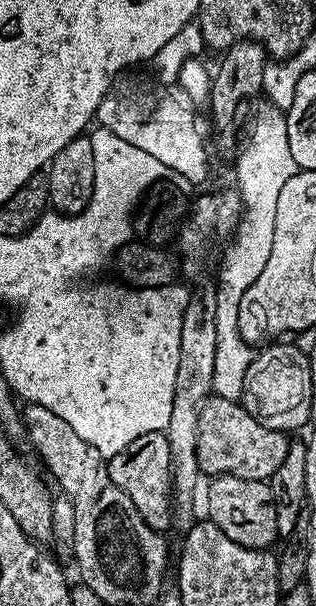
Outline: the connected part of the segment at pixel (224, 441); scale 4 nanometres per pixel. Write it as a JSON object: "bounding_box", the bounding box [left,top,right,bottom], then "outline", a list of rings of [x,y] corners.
{"bounding_box":[198,394,291,481],"outline":[[[211,394],[206,397],[198,412],[198,471],[205,475],[207,472],[210,478],[232,475],[236,478],[269,481],[270,476],[276,474],[280,462],[284,462],[284,454],[288,454],[291,441],[287,433],[264,426],[249,407],[246,409],[242,406],[239,401],[223,396]]]}

